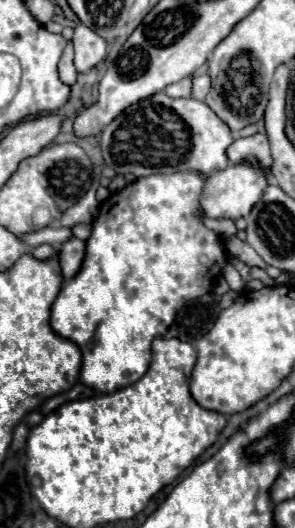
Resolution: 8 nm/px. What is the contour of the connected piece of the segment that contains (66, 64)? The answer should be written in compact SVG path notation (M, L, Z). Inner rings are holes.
M72 43L66 45L64 53L62 53L62 59L58 63L58 73L60 73L60 81L64 81L66 85L72 85L76 81L76 69L74 69L74 63L72 63L72 57L74 57L74 51L72 51Z

